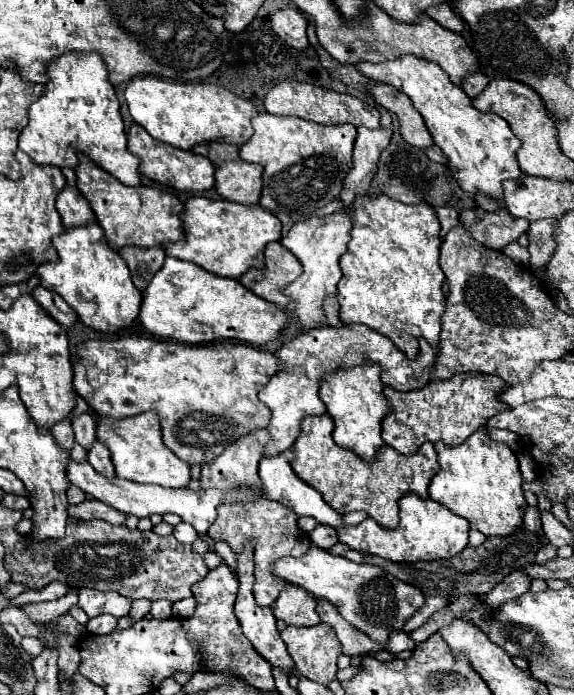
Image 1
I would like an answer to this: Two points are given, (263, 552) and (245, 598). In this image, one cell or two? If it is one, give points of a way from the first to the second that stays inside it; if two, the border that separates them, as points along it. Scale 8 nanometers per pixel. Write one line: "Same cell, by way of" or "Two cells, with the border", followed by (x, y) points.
Two cells, with the border (235, 554), (240, 554), (247, 542), (253, 544), (253, 560), (255, 563), (253, 572), (255, 579), (253, 584), (254, 599), (260, 607), (270, 607)

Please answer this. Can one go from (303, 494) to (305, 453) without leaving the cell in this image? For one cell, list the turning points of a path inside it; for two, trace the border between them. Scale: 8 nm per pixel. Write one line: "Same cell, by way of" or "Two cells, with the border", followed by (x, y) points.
Two cells, with the border (291, 449), (295, 455), (294, 462), (291, 464), (294, 473), (304, 483), (316, 489), (322, 495), (322, 499), (334, 511), (343, 514)

